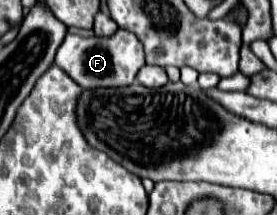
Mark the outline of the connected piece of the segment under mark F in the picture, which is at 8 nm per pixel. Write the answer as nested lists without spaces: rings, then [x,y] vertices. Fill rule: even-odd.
[[[117,30],[111,36],[79,36],[67,34],[63,44],[57,50],[55,64],[65,70],[81,88],[121,88],[135,82],[135,76],[141,66],[145,66],[143,46],[131,32]]]

